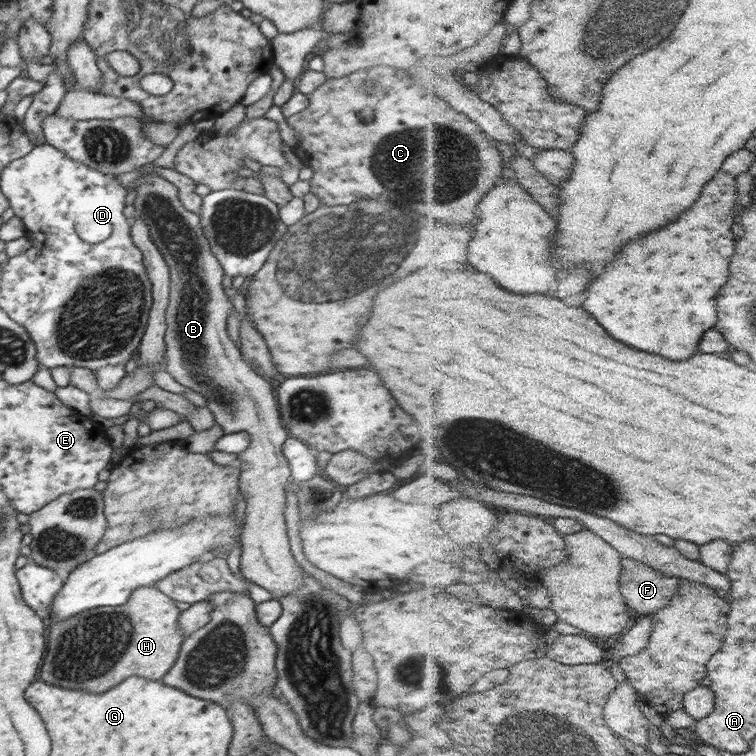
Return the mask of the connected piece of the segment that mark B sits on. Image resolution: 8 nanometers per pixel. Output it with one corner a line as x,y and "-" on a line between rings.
153,172
141,177
143,182
134,188
136,191
136,199
133,202
136,209
135,215
142,218
144,223
148,225
152,242
162,253
170,275
169,303
165,310
167,329
164,368
176,382
204,397
206,406
212,411
215,421
222,427
225,434
247,432
254,439
254,443
240,453
240,459
237,463
241,467
240,494
245,496
247,508
245,510
247,513
246,522
244,522
239,535
242,547
240,570
246,580
271,593
272,599
279,600
280,597
292,596
304,584
303,576
306,574
290,552
286,520
284,519
286,508
284,489
286,481
291,476
291,470
281,450
283,442
290,434
281,423
279,404
272,393
272,385
244,361
241,351
228,335
226,318
234,307
222,287
222,276
225,272
211,251
211,245
200,222
200,215
185,208
180,202
176,186
163,176

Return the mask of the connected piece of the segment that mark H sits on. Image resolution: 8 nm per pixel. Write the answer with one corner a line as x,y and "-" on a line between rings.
153,586
136,589
122,606
85,610
72,618
62,620
62,622
49,622
46,633
48,638
46,639
50,642
48,642
48,652
45,652
42,668
39,668
38,678
52,686
62,686
62,688
70,688
70,690
88,690
94,694
106,692
130,676
142,676
153,681
162,680
176,662
182,641
186,638
179,628
181,612
176,607
176,601
173,598
166,596

